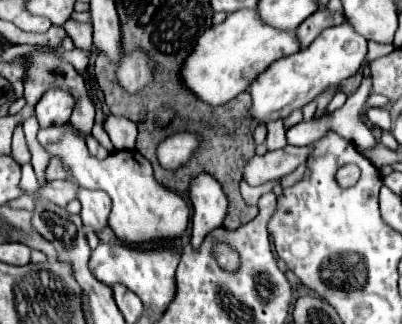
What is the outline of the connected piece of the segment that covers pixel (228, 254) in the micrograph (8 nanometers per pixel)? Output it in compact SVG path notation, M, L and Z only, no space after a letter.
M216 246L214 256L218 258L218 262L222 266L226 266L226 270L238 268L238 254L234 254L234 250L230 250L230 246Z

